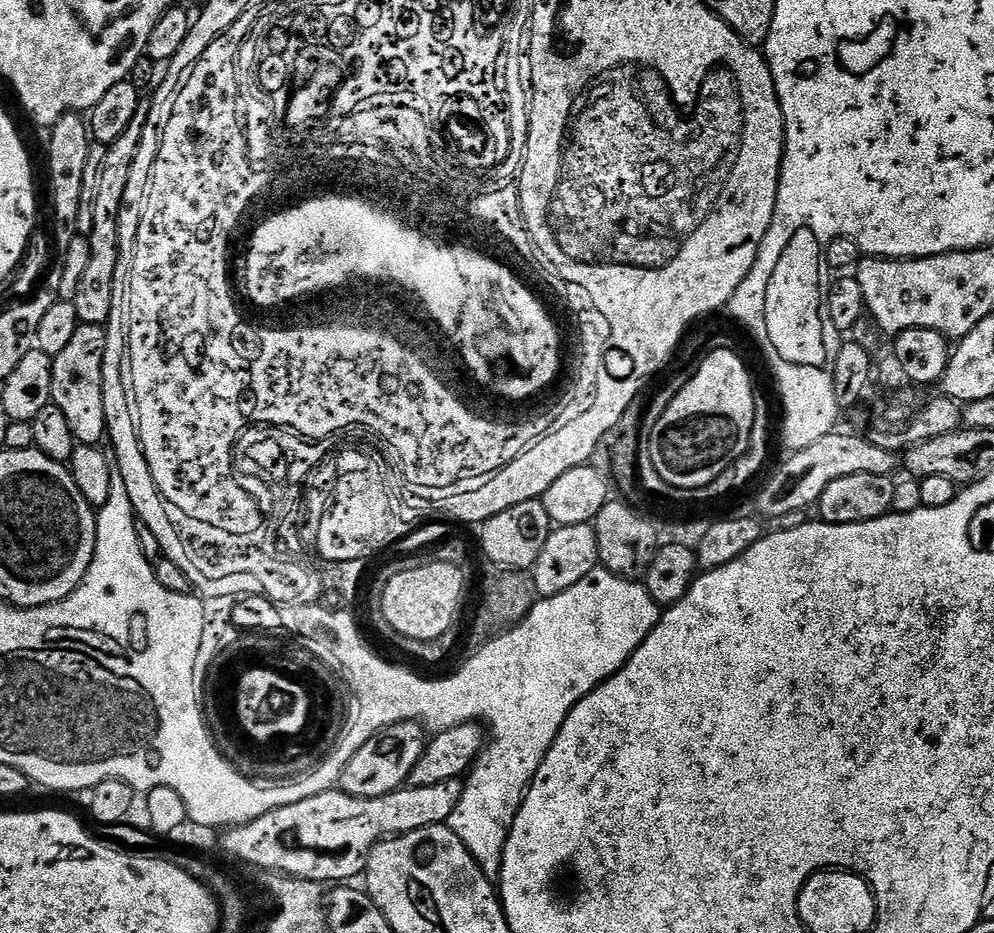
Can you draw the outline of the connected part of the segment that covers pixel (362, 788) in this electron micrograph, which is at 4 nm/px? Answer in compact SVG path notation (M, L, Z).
M405 722L381 727L371 735L365 739L364 745L352 752L352 757L344 764L338 777L339 791L358 798L378 798L408 784L408 775L412 773L416 759L424 753L425 729L419 723Z

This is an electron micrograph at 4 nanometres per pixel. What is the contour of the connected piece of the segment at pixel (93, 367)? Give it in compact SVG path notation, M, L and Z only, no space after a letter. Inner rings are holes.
M80 324L74 330L66 350L52 362L52 403L66 414L74 438L81 444L101 443L105 439L106 410L102 398L102 354L106 350L106 334L99 324Z

